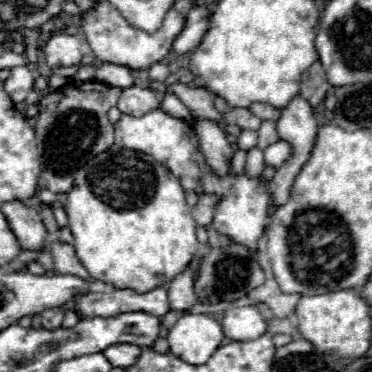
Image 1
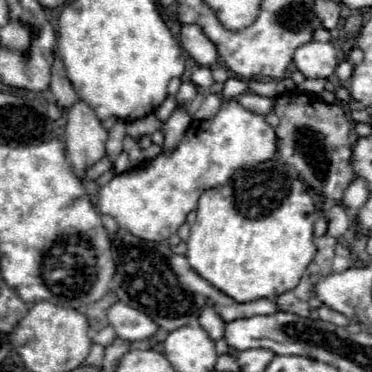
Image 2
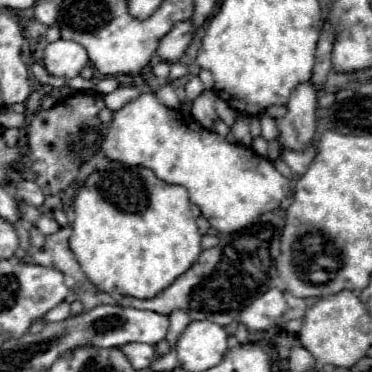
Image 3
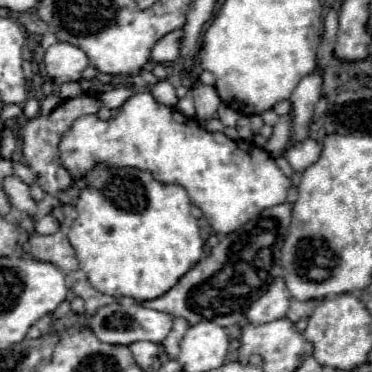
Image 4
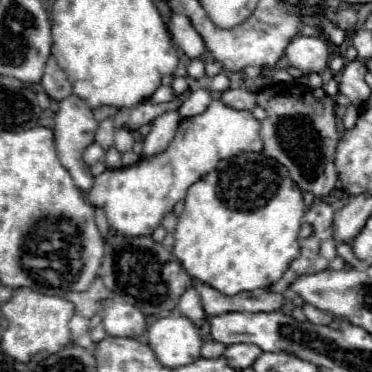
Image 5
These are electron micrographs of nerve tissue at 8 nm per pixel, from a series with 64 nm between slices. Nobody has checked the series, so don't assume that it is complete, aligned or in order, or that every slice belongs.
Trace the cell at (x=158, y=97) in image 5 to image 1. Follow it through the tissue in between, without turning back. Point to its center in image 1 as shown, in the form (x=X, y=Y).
(x=199, y=101)

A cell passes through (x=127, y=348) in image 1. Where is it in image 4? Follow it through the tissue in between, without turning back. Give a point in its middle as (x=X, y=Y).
(x=145, y=353)

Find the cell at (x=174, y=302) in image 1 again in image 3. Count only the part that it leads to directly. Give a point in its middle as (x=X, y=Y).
(x=179, y=320)

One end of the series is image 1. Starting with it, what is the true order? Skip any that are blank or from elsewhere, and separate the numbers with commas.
1, 5, 2, 3, 4

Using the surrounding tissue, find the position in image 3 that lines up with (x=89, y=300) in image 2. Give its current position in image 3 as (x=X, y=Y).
(x=298, y=289)

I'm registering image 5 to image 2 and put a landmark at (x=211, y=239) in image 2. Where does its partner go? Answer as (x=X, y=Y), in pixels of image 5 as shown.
(x=197, y=232)

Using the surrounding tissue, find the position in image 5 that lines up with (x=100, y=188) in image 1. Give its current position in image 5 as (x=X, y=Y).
(x=271, y=188)

